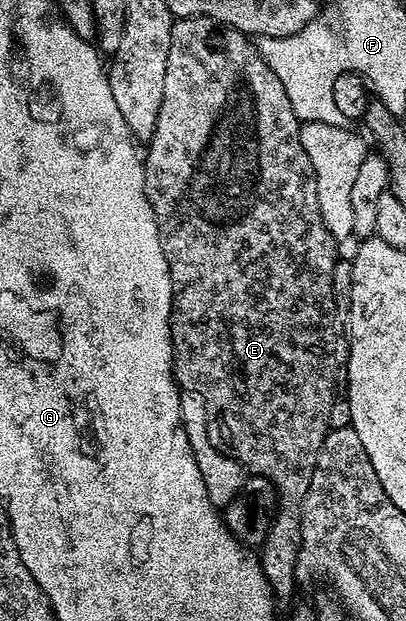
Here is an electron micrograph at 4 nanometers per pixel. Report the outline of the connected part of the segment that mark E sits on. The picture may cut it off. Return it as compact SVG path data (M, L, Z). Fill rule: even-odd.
M204 17L176 19L173 22L170 54L166 56L166 85L162 85L162 109L158 109L156 128L146 143L148 156L145 154L142 159L144 192L150 201L150 209L154 209L160 244L172 278L172 374L185 392L202 397L208 410L208 429L213 440L230 453L249 476L260 475L276 486L278 510L259 548L258 562L268 588L280 605L292 599L298 549L302 541L300 506L310 489L310 477L314 477L320 446L333 422L332 402L336 399L336 382L339 379L341 382L348 362L348 337L345 328L336 324L336 299L332 296L336 243L324 224L326 215L320 210L316 196L316 178L312 176L312 166L300 144L300 125L301 120L297 119L290 105L290 97L286 97L286 89L282 89L282 81L278 81L278 77L274 77L272 70L264 64L259 46L249 36Z

